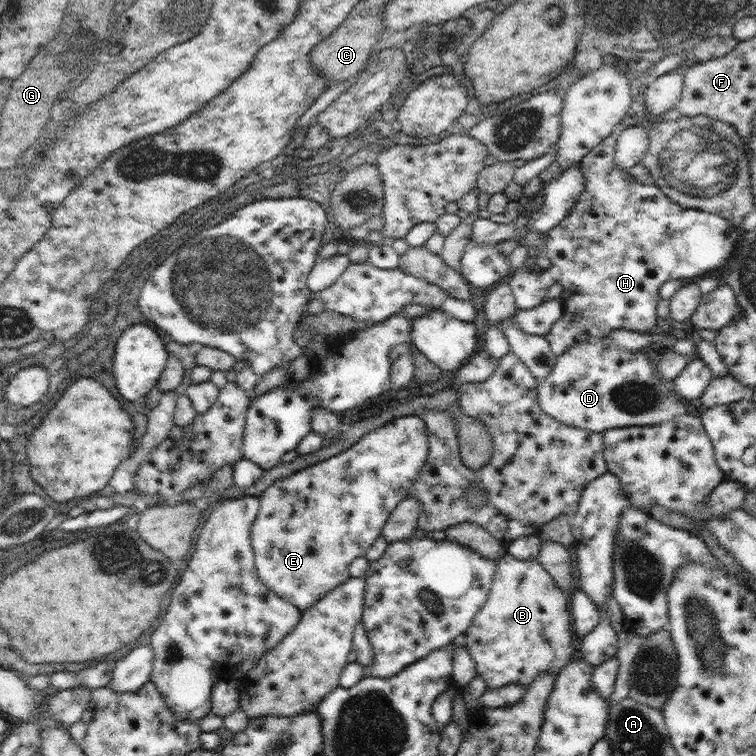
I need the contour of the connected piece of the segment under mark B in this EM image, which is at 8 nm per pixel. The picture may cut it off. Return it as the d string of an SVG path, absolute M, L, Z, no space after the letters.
M506 552L498 559L493 577L488 599L474 616L463 639L470 656L476 662L477 676L486 683L487 690L496 690L510 683L522 683L528 688L528 685L534 682L534 678L546 671L558 676L560 669L564 669L564 665L578 656L569 595L556 587L555 580L544 570L538 558L518 560Z

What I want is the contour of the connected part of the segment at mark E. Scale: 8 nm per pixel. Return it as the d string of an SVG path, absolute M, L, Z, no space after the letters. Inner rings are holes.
M418 415L398 416L385 423L384 426L365 434L358 442L340 452L340 454L322 460L322 462L300 470L291 476L276 480L272 486L268 486L264 493L259 496L258 514L251 527L251 543L256 569L258 569L258 577L266 583L266 586L269 586L272 592L278 594L283 600L288 600L296 605L300 612L304 612L304 609L319 602L328 592L337 588L338 585L344 584L351 577L349 573L350 563L358 556L366 554L368 547L371 547L374 541L381 536L381 531L386 525L390 513L396 509L402 500L407 498L407 491L414 485L415 478L419 476L428 454L429 438L424 420Z

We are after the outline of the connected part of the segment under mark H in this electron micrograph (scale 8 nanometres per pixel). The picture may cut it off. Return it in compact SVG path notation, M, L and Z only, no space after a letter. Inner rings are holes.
M610 135L584 156L578 164L580 169L582 169L582 175L584 175L584 190L581 192L580 198L578 198L576 204L568 210L568 216L566 216L560 224L556 224L552 230L544 233L544 248L542 248L540 252L546 251L551 264L560 267L562 279L559 282L562 285L562 298L566 298L566 300L562 302L564 315L562 315L554 325L550 326L550 331L548 331L545 336L546 340L550 343L552 352L557 357L564 354L564 352L570 349L570 347L576 342L587 341L588 339L597 340L599 337L609 336L609 333L617 328L640 331L641 333L651 332L651 329L656 326L656 320L658 320L657 304L661 299L659 294L660 286L668 280L680 279L682 276L684 276L684 278L694 278L694 276L702 276L702 274L708 274L708 272L714 274L713 270L723 266L724 262L730 258L730 254L734 252L734 244L736 244L736 240L738 240L738 236L740 236L738 232L739 228L730 224L730 221L726 220L726 218L722 218L717 214L712 214L706 211L702 212L702 210L699 209L682 208L682 206L672 202L672 200L670 200L670 198L668 198L666 194L656 186L656 184L653 183L646 185L636 182L630 175L628 169L618 168L618 164L614 164L614 153L616 153L616 136ZM698 222L700 222L700 246L696 246L696 250L694 250L694 254L696 254L696 262L694 262L694 260L692 260L692 262L682 262L682 260L680 260L680 250L684 250L682 240L680 240L682 230L692 228L692 226L698 224Z

